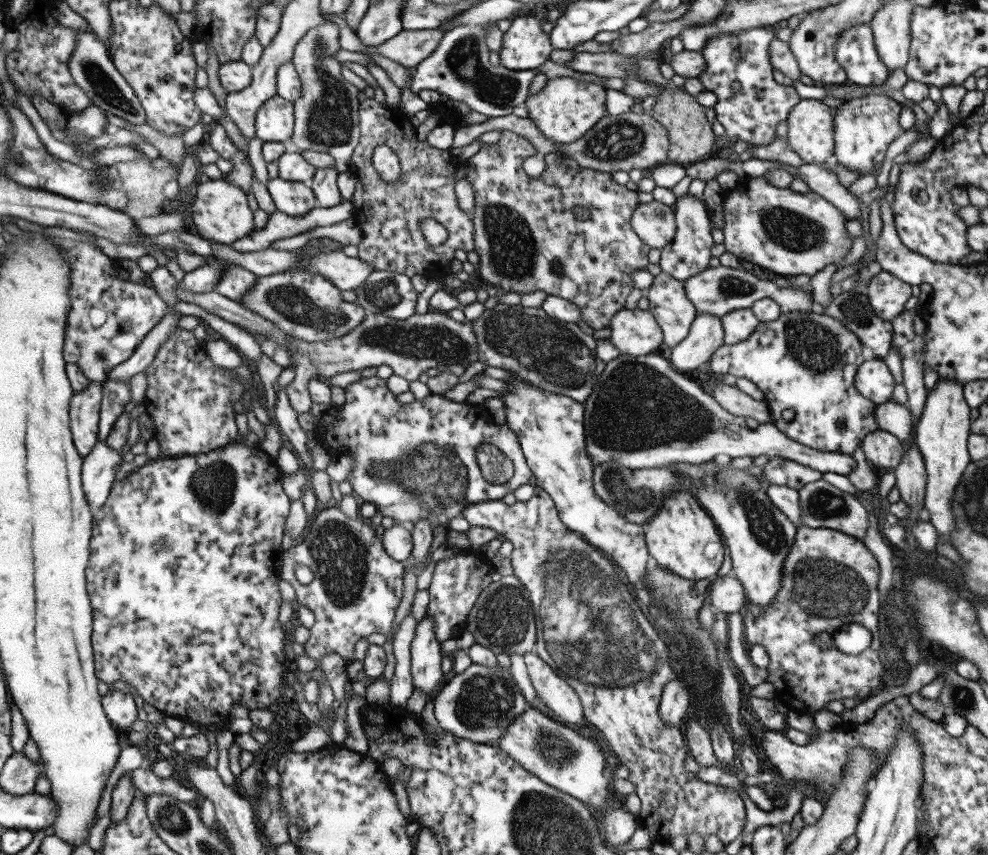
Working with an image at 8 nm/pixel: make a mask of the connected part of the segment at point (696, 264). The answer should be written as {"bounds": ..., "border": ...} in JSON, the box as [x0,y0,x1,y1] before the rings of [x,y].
{"bounds":[660,194,715,281],"border":[[[688,194],[675,202],[676,234],[674,240],[661,248],[660,268],[671,277],[685,281],[706,270],[710,264],[711,248],[715,244],[711,233],[712,223],[705,201]]]}

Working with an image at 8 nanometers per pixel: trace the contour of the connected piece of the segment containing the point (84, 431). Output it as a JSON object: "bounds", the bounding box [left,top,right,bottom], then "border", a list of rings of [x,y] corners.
{"bounds":[69,380,103,458],"border":[[[89,380],[84,390],[72,395],[69,404],[70,428],[76,450],[84,458],[98,440],[99,412],[103,381]]]}

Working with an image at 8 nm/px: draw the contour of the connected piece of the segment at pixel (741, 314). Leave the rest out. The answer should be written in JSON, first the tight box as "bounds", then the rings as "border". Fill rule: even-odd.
{"bounds":[721,308,759,345],"border":[[[751,308],[733,310],[721,316],[724,327],[724,345],[733,345],[746,340],[757,329],[759,318]]]}

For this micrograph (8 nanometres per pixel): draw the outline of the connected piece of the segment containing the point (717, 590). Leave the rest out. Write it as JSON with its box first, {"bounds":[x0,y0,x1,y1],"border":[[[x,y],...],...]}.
{"bounds":[709,574,749,614],"border":[[[731,574],[710,579],[709,585],[709,601],[716,612],[720,611],[728,614],[743,612],[744,606],[749,602],[742,583]]]}

